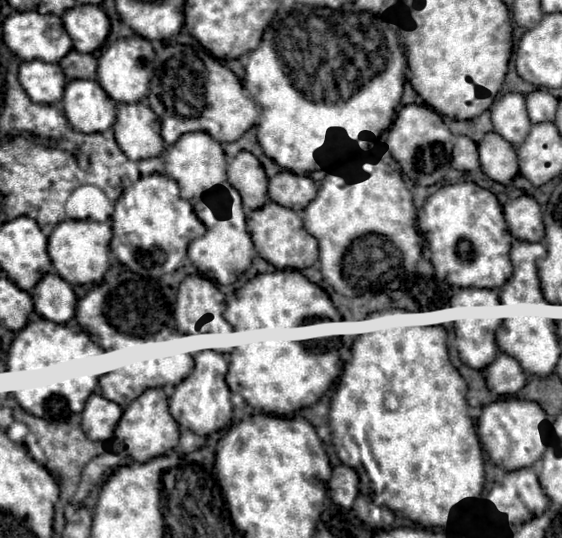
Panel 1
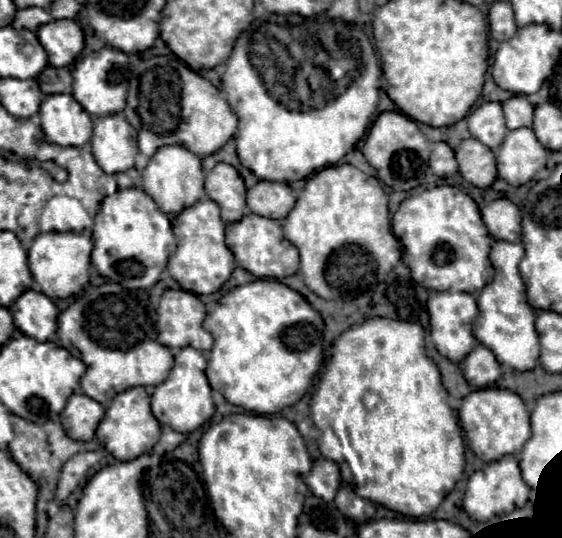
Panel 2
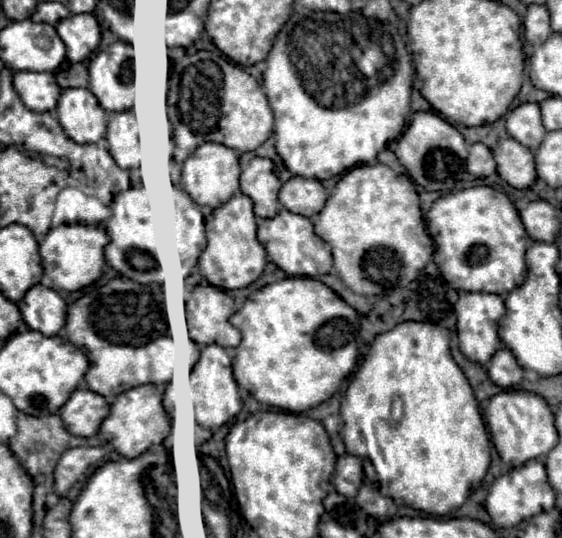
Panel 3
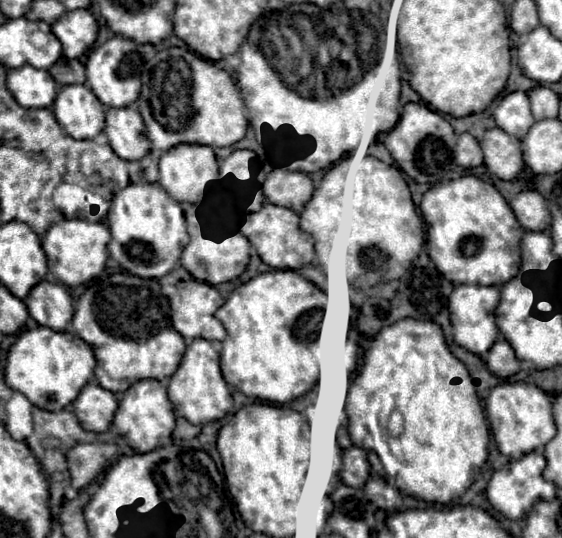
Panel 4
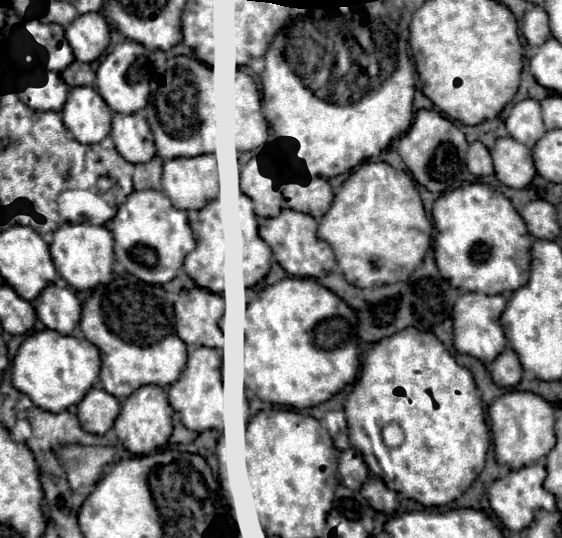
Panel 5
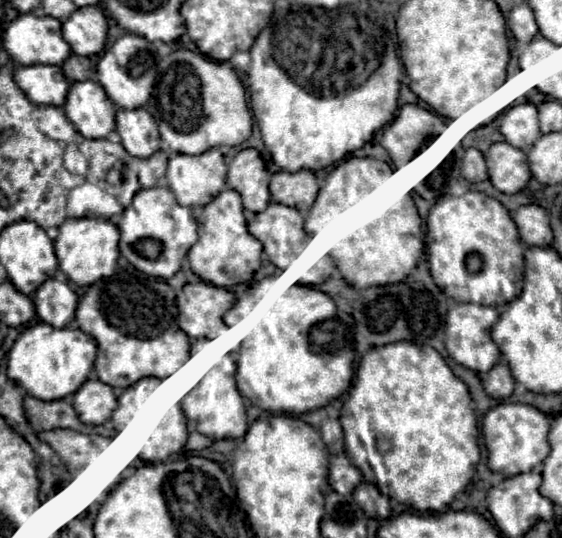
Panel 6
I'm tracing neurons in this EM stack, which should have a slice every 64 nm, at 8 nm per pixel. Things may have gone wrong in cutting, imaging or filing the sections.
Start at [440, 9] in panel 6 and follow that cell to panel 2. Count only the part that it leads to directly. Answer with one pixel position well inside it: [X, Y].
[434, 47]

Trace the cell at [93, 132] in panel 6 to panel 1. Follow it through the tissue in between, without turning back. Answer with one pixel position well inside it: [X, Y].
[86, 105]

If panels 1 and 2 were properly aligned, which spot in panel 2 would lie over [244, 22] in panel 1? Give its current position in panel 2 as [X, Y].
[218, 32]

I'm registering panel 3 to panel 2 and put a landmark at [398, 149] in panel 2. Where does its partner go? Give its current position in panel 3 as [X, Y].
[431, 149]

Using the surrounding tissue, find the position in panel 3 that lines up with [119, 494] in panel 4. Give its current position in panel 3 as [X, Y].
[103, 498]

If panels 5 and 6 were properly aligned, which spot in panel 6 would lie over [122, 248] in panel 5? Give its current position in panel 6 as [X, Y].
[125, 243]

